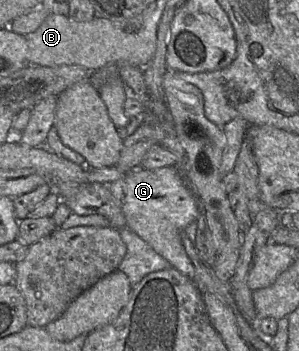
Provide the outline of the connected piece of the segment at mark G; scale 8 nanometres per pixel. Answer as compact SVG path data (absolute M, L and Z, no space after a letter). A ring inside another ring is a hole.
M142 168L127 172L122 178L106 185L125 215L126 227L165 258L172 268L194 280L195 269L182 244L181 232L188 224L197 220L200 208L177 168Z

